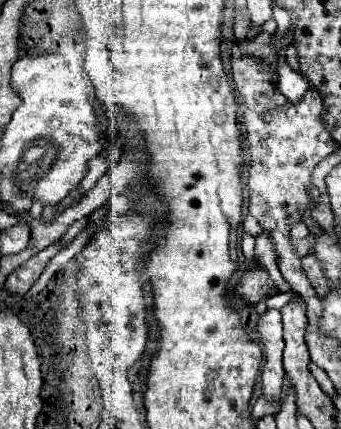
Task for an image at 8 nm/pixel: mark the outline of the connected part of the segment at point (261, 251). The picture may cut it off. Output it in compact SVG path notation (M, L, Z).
M260 234L256 240L256 258L258 258L260 266L267 270L280 293L291 291L290 285L284 280L276 262L274 262L274 246L272 246L272 242L268 242L266 234Z

